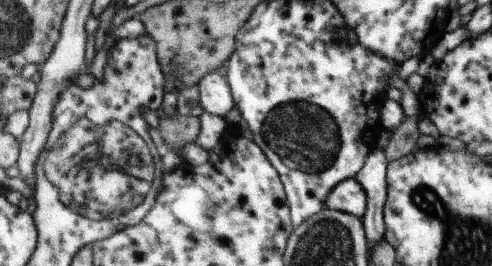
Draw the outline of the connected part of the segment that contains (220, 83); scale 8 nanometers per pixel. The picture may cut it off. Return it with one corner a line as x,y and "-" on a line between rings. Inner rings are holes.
217,69
201,77
197,86
199,104
205,113
223,118
233,108
234,99
229,82

